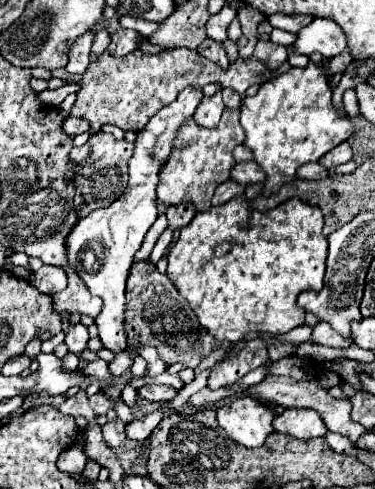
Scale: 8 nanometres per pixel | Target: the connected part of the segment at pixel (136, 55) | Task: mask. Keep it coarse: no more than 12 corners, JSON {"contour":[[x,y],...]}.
{"contour":[[187,48],[105,50],[79,82],[73,116],[145,128],[187,86],[243,94],[271,80],[255,58],[227,70]]}

